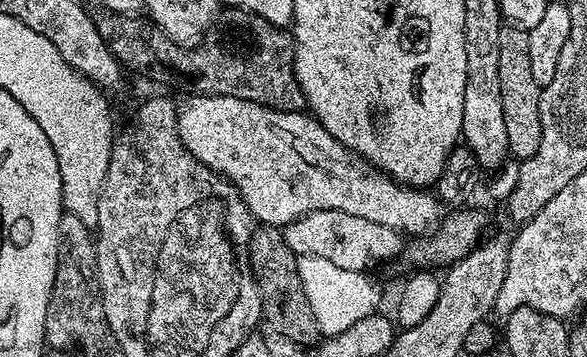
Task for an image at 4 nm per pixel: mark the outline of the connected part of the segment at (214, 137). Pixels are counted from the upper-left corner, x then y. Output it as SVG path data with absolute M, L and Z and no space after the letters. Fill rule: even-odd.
M189 95L177 109L177 134L183 147L187 147L199 163L233 186L237 196L245 200L250 215L265 227L284 227L315 211L347 211L347 215L359 215L359 219L383 223L383 227L391 227L405 235L428 235L443 220L443 205L432 192L401 185L392 177L358 163L350 150L344 149L316 117L305 111L288 113L247 99L223 95Z

